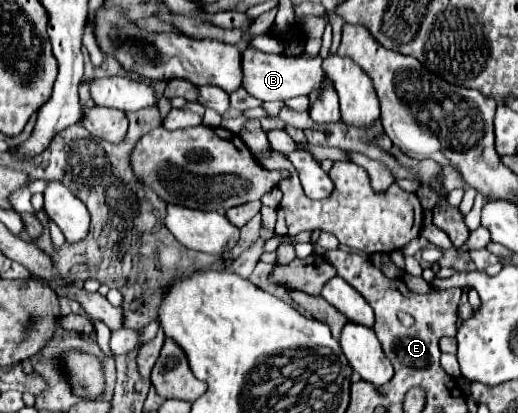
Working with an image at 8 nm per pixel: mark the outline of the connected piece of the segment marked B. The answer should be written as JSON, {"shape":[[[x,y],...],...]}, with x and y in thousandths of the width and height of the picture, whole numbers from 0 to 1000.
{"shape":[[[477,114],[465,128],[465,167],[469,167],[469,215],[500,240],[500,245],[550,245],[577,230],[597,230],[604,215],[620,220],[635,196],[620,167],[620,138],[585,143],[585,138],[558,138],[558,133],[527,133],[508,128],[488,114]]]}

